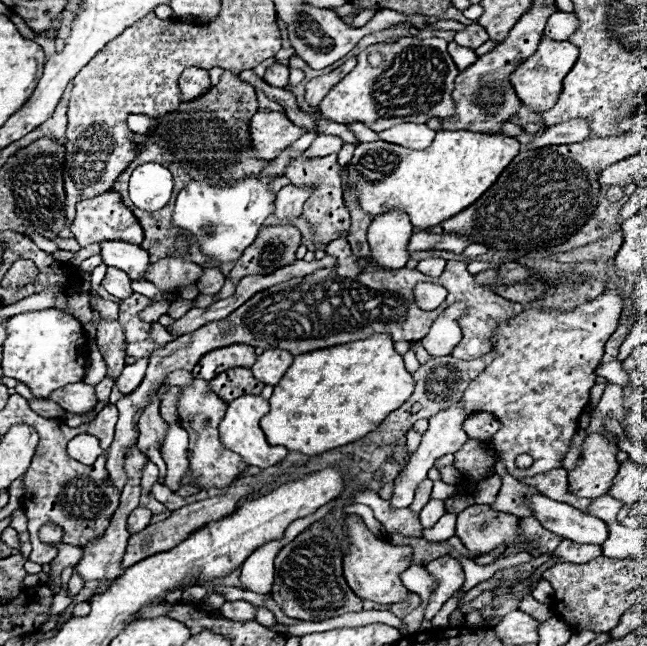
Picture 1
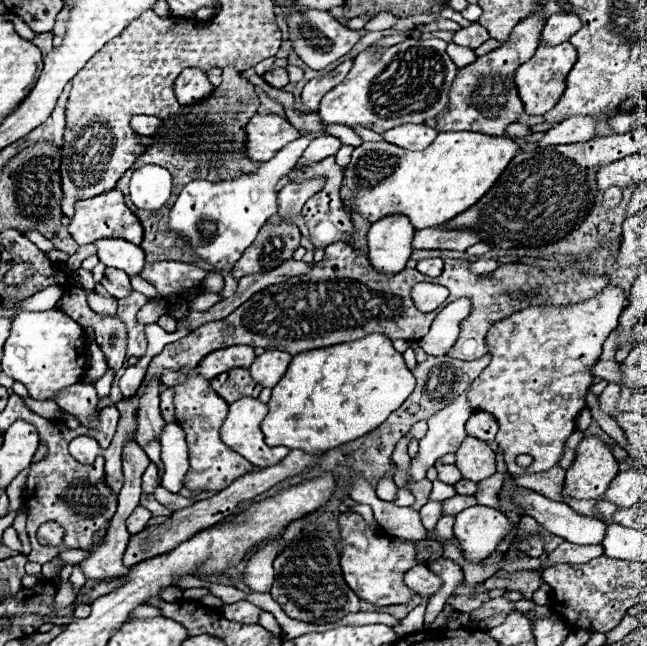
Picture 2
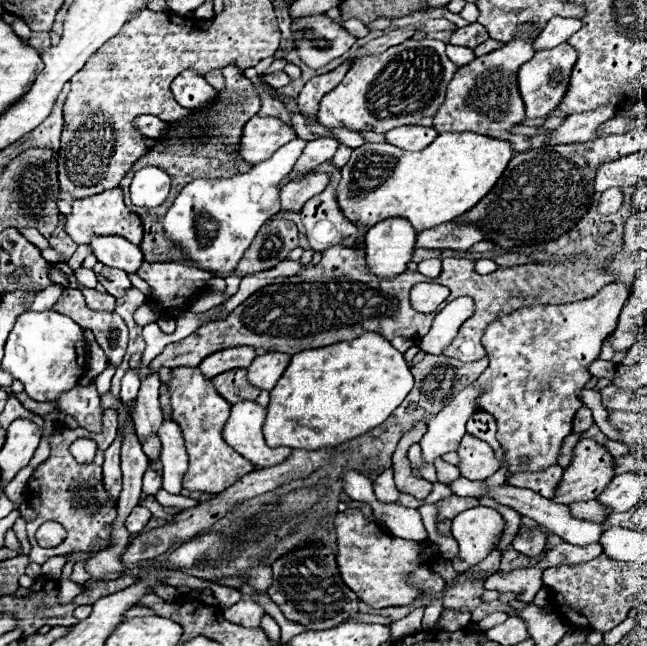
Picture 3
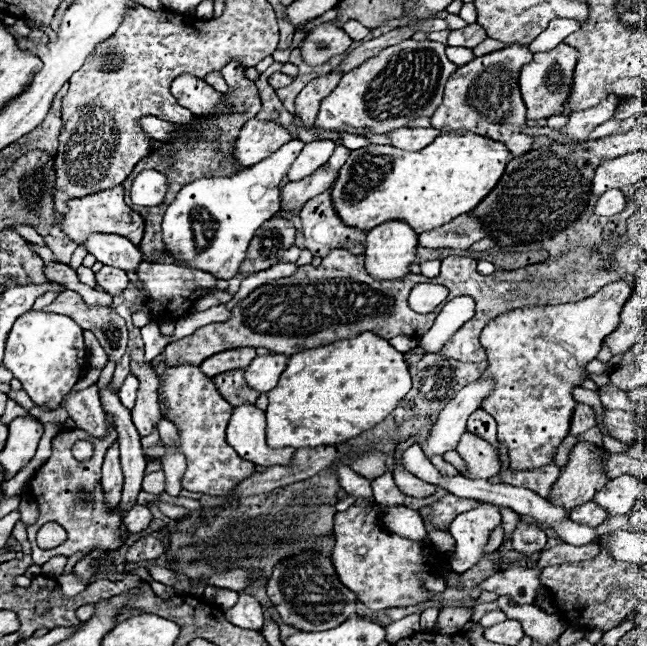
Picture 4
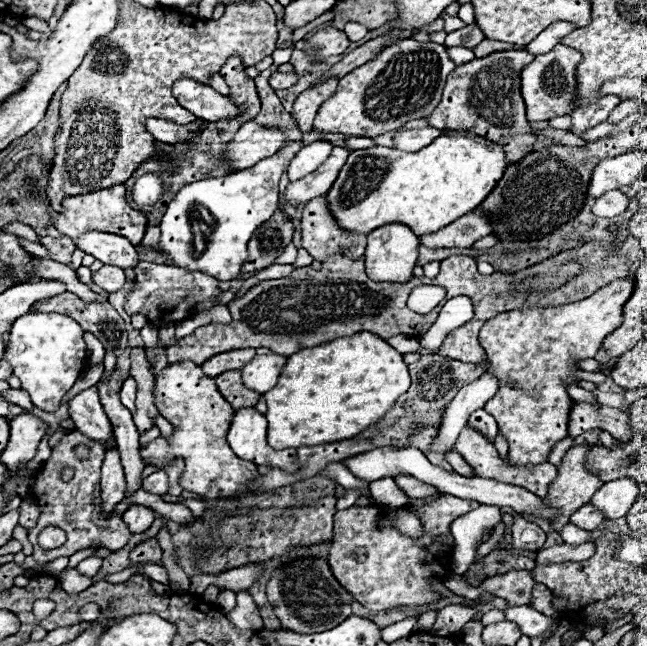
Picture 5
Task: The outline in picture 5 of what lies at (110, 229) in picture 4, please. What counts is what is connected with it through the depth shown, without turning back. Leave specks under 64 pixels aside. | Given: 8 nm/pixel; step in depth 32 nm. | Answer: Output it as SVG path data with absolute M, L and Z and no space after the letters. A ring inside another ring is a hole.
M116 184L112 188L104 188L104 190L96 190L96 192L88 192L88 194L80 194L80 196L68 196L62 200L62 212L58 212L58 216L54 216L54 220L52 220L52 226L60 234L70 236L70 238L78 238L82 232L88 232L88 230L98 230L98 232L110 232L110 234L124 236L134 246L138 246L142 242L146 224L148 224L146 214L130 208L130 204L126 202L124 184Z

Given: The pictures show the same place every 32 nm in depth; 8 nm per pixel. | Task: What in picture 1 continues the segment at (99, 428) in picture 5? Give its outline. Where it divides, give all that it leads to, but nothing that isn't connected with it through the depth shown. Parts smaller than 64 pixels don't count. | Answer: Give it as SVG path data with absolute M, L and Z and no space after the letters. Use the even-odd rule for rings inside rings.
M76 382L76 384L68 384L66 388L58 388L52 392L50 400L54 400L56 404L60 404L66 412L72 414L88 414L94 410L94 406L98 404L96 392L92 386L84 384L84 382Z

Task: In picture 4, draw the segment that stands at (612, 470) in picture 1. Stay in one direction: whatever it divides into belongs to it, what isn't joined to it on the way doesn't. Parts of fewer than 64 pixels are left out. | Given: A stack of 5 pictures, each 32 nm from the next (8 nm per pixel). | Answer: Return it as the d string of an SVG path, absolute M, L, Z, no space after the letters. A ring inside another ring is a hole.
M578 442L568 454L568 464L560 468L560 480L552 486L552 496L548 500L556 506L566 508L570 514L572 508L590 502L594 494L608 482L606 474L598 462L598 446L592 442Z

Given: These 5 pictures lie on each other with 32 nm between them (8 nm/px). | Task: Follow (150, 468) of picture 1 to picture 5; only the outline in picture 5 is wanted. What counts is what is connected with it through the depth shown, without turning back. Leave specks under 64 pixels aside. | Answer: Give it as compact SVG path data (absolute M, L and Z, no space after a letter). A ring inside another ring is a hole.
M158 470L154 474L150 474L148 478L142 480L142 488L146 492L152 492L152 494L166 494L170 484L168 484L168 476L164 470Z

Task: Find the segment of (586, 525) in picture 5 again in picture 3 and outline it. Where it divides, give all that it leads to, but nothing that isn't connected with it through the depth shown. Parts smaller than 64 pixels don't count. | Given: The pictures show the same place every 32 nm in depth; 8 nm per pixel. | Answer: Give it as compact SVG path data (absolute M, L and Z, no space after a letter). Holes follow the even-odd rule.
M596 500L572 504L572 516L580 518L580 520L592 520L596 524L602 524L606 520L606 512L604 512L604 508Z

